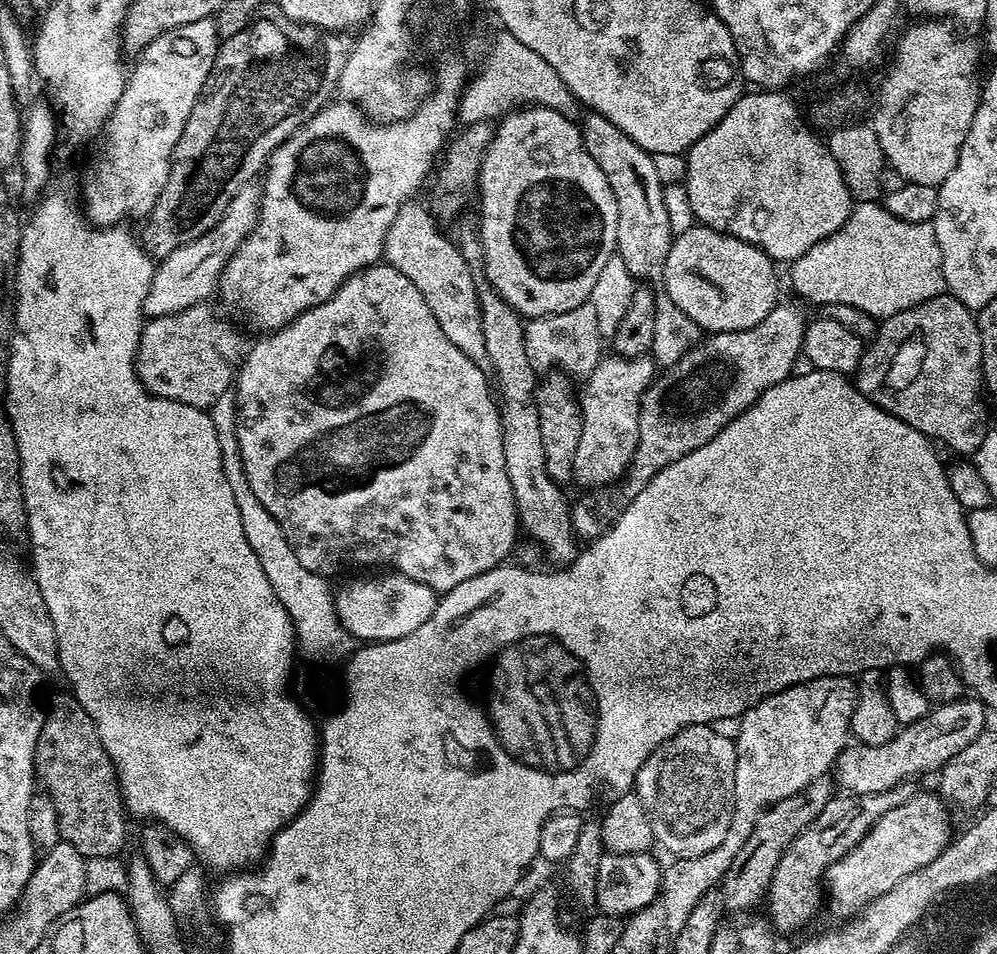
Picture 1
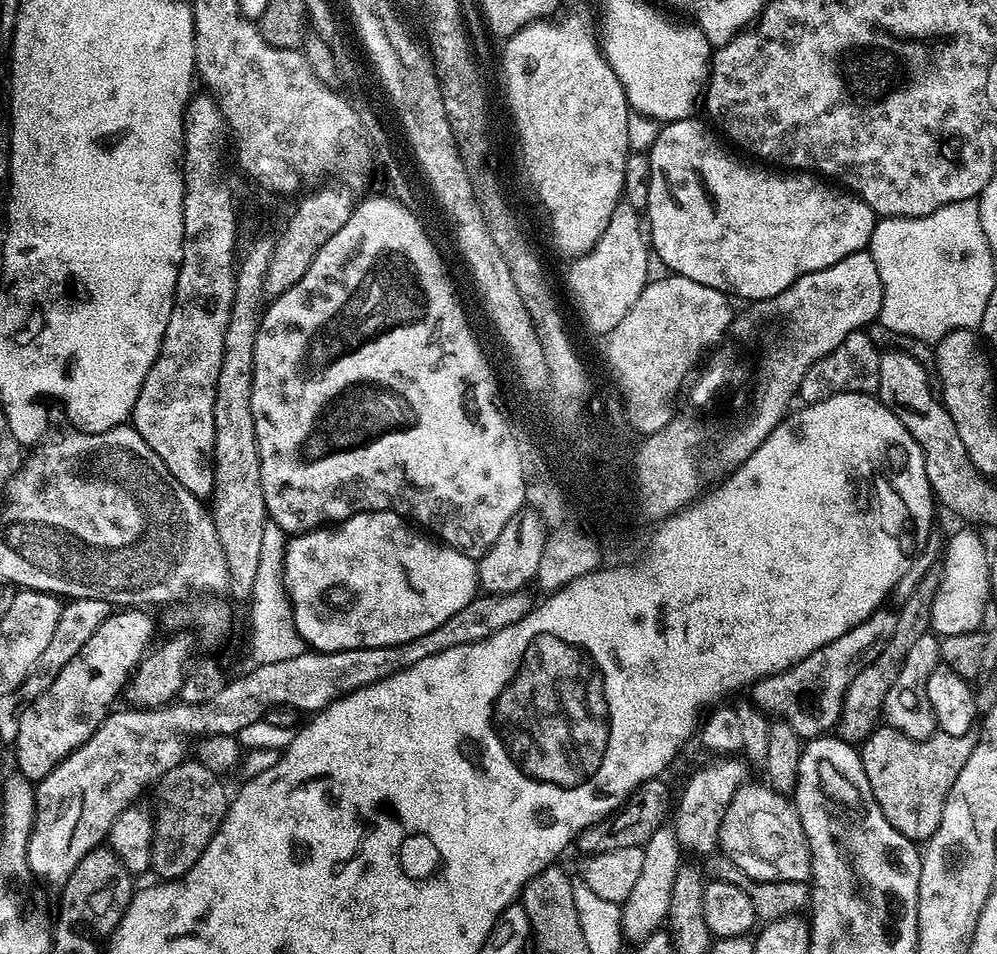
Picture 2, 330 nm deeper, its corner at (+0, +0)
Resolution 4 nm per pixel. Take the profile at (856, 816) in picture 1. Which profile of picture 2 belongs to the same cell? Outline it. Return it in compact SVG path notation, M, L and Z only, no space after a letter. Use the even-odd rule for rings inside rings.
M887 726L877 727L876 731L868 735L868 739L859 745L860 761L866 770L866 778L870 778L870 790L874 790L878 806L882 814L886 814L886 822L894 826L906 838L914 842L926 842L938 830L938 822L942 822L942 806L946 806L946 794L950 786L954 786L954 778L966 766L966 758L975 750L978 736L975 731L967 732L961 736L951 736L945 732L937 731L935 736L925 740L906 738L898 730Z

